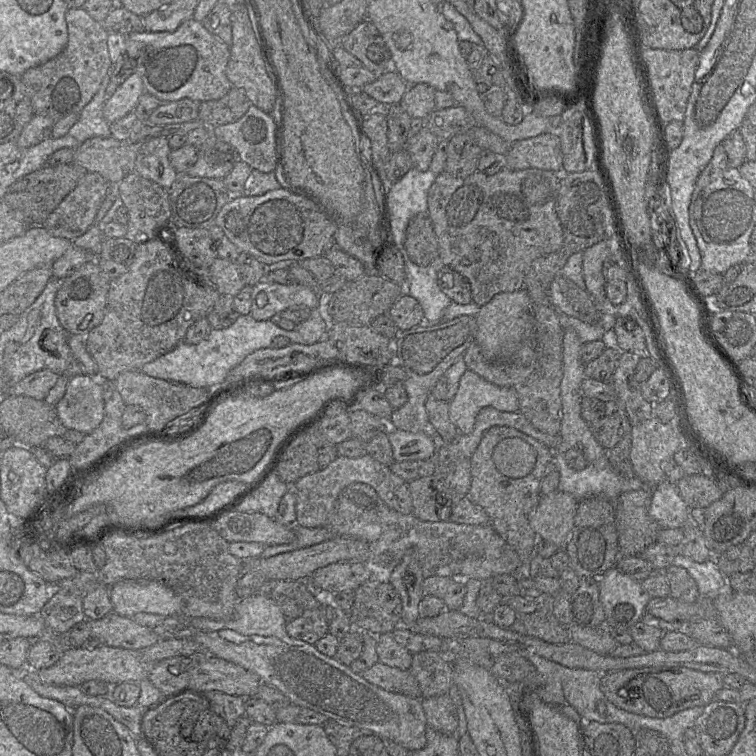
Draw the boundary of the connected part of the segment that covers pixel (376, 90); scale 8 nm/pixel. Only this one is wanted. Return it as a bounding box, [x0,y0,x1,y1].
[361,69,409,107]

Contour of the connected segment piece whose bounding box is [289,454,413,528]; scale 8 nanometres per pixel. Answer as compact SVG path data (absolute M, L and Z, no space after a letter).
M368 454L359 458L337 456L325 469L308 474L294 484L290 484L289 489L293 490L296 495L296 524L306 528L327 525L327 519L341 491L356 482L371 486L390 509L404 515L412 514L409 482L394 474L389 466L378 462Z

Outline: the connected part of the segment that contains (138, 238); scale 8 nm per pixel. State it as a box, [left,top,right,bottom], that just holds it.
[117,172,171,245]

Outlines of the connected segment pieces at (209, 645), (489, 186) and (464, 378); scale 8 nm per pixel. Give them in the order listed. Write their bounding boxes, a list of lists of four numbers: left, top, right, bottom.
[[191,593,428,751],[428,168,563,306],[449,369,517,433]]

